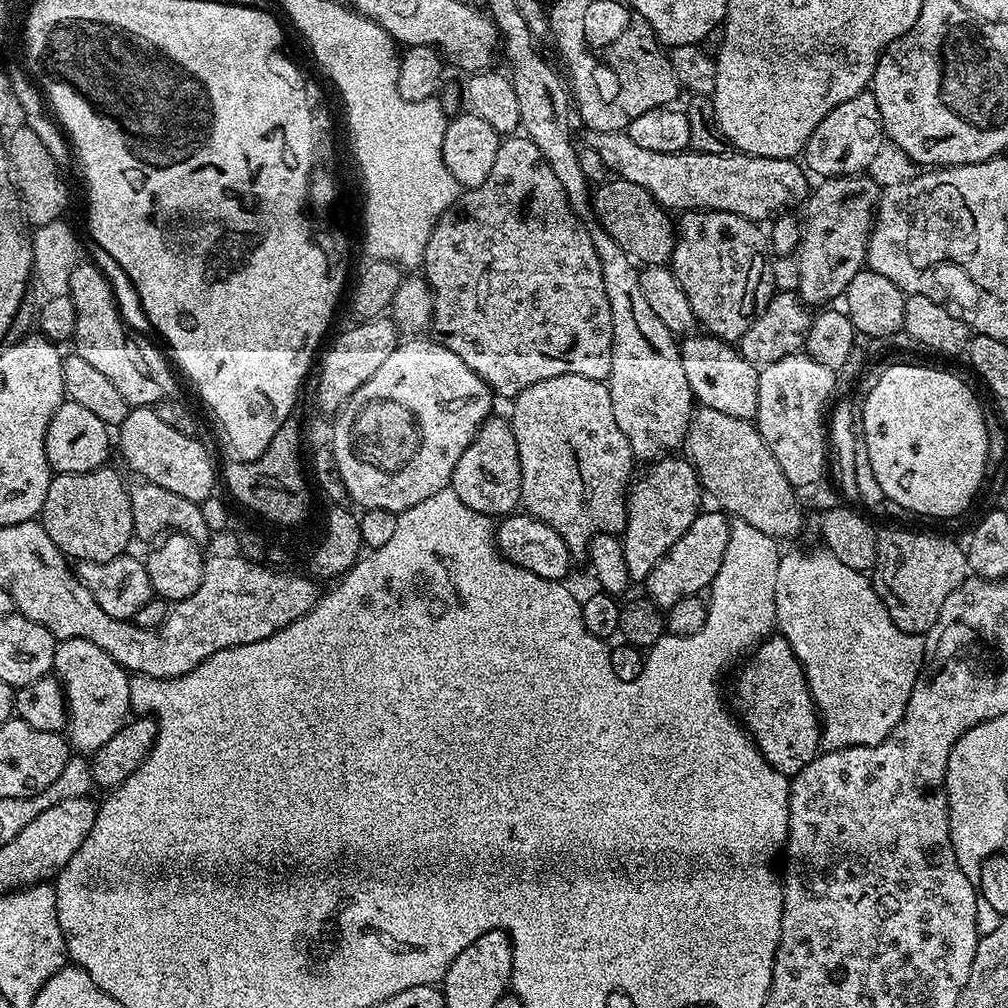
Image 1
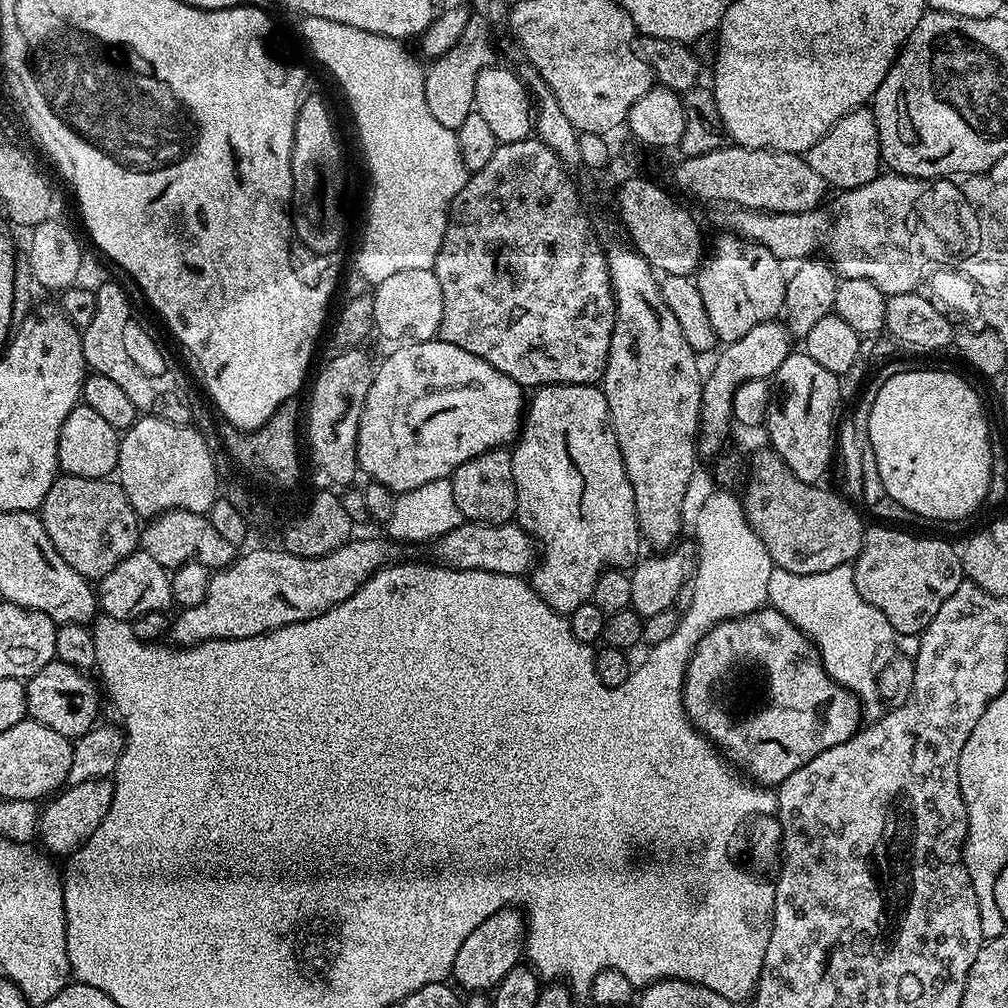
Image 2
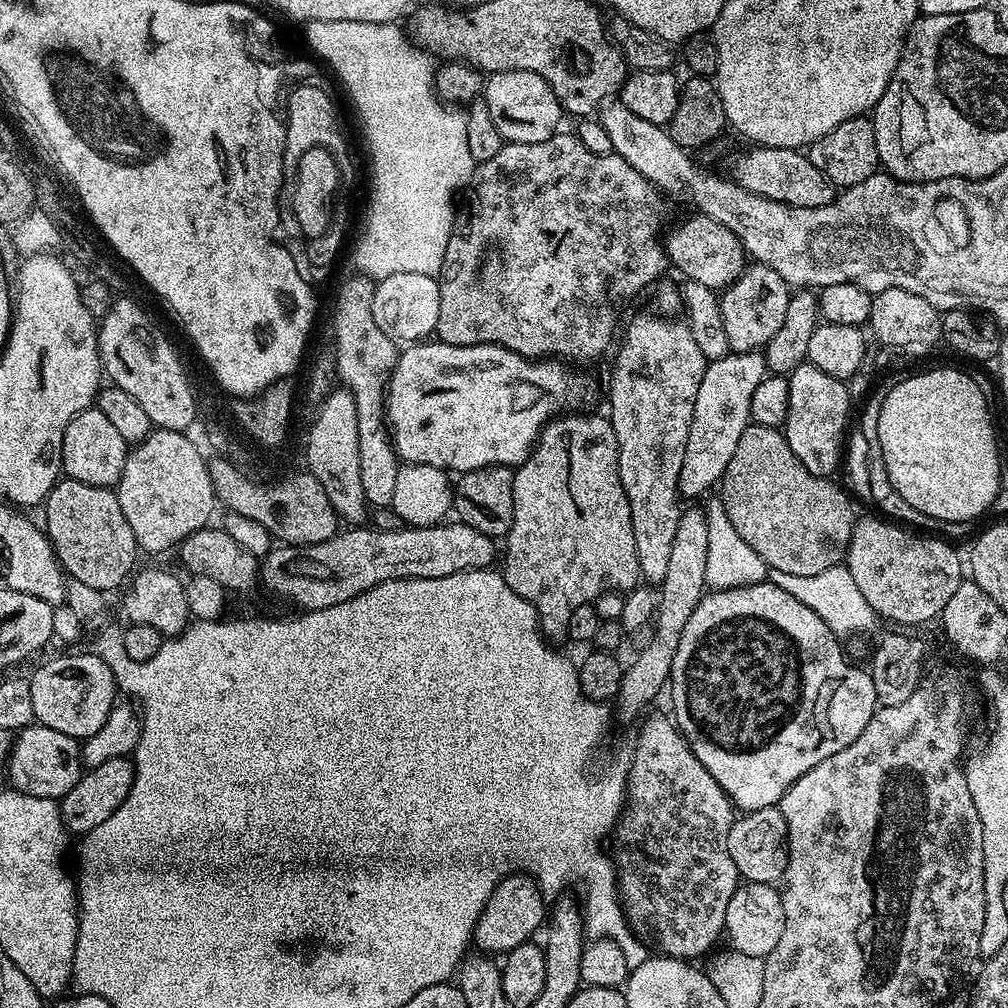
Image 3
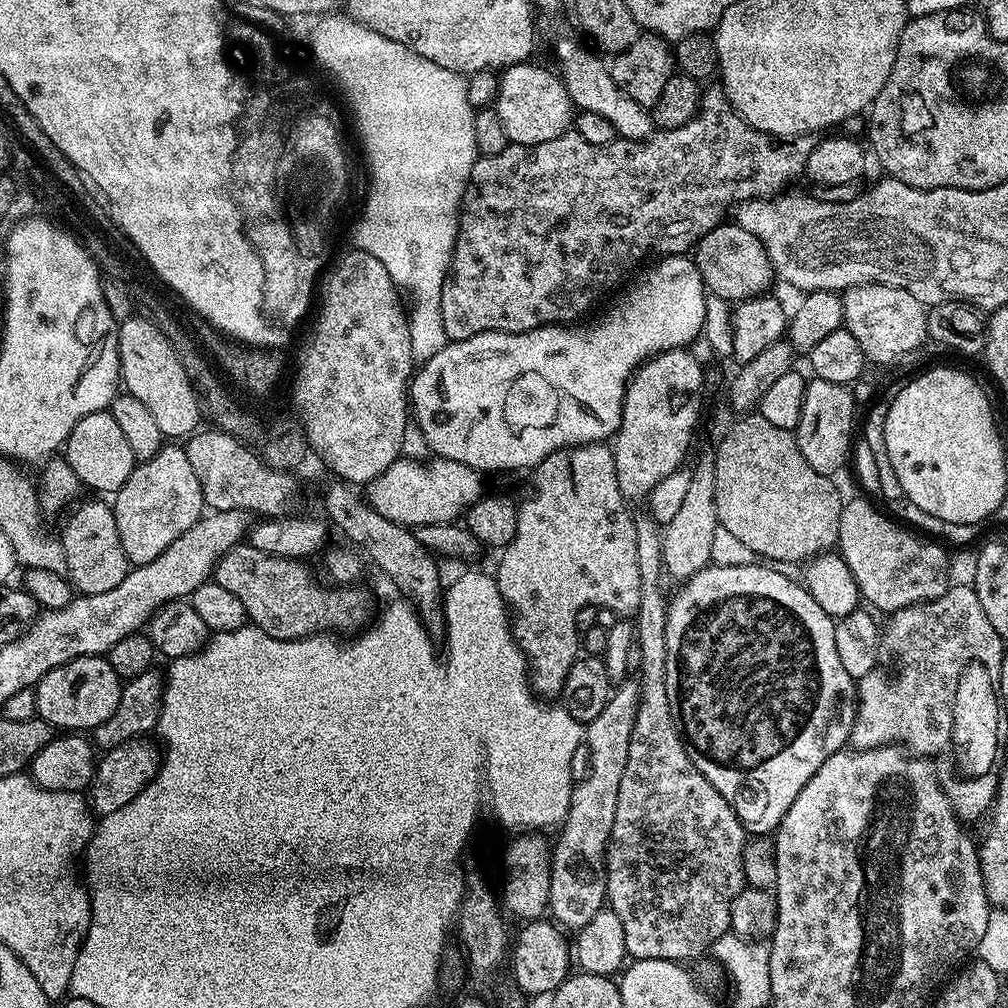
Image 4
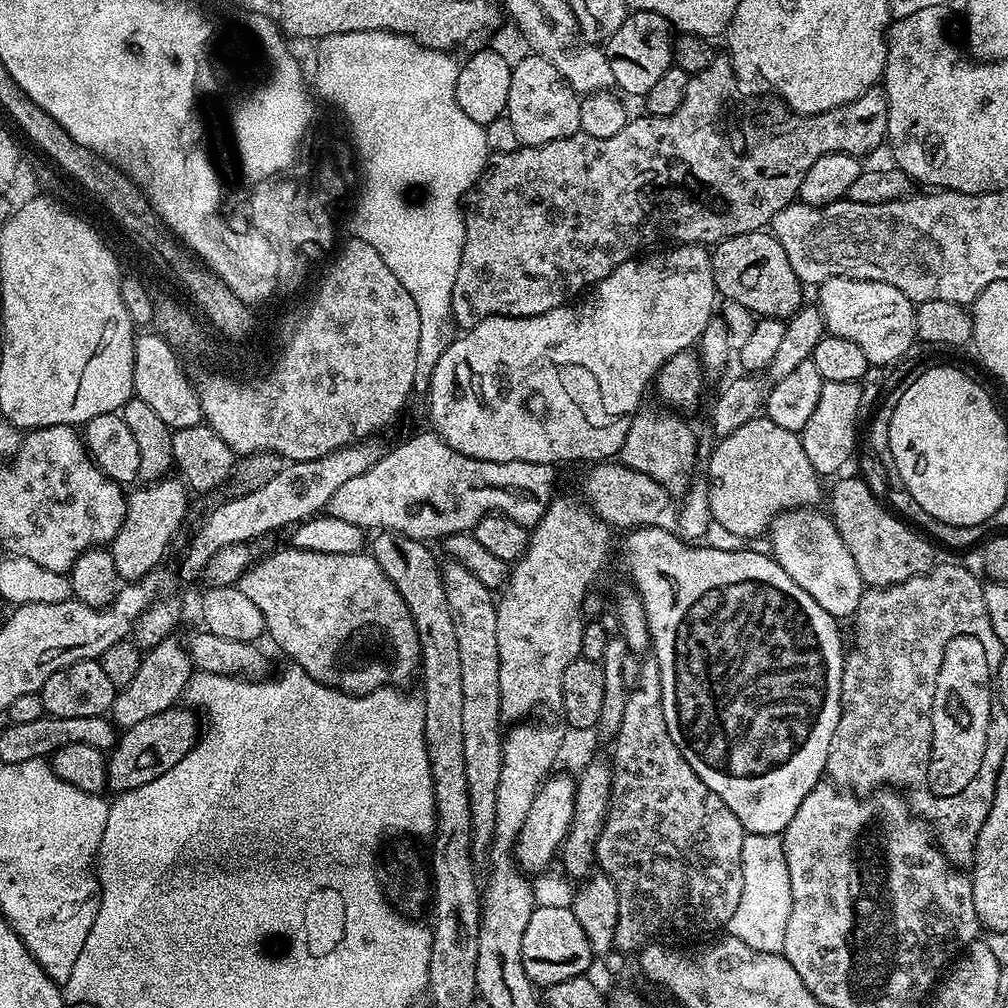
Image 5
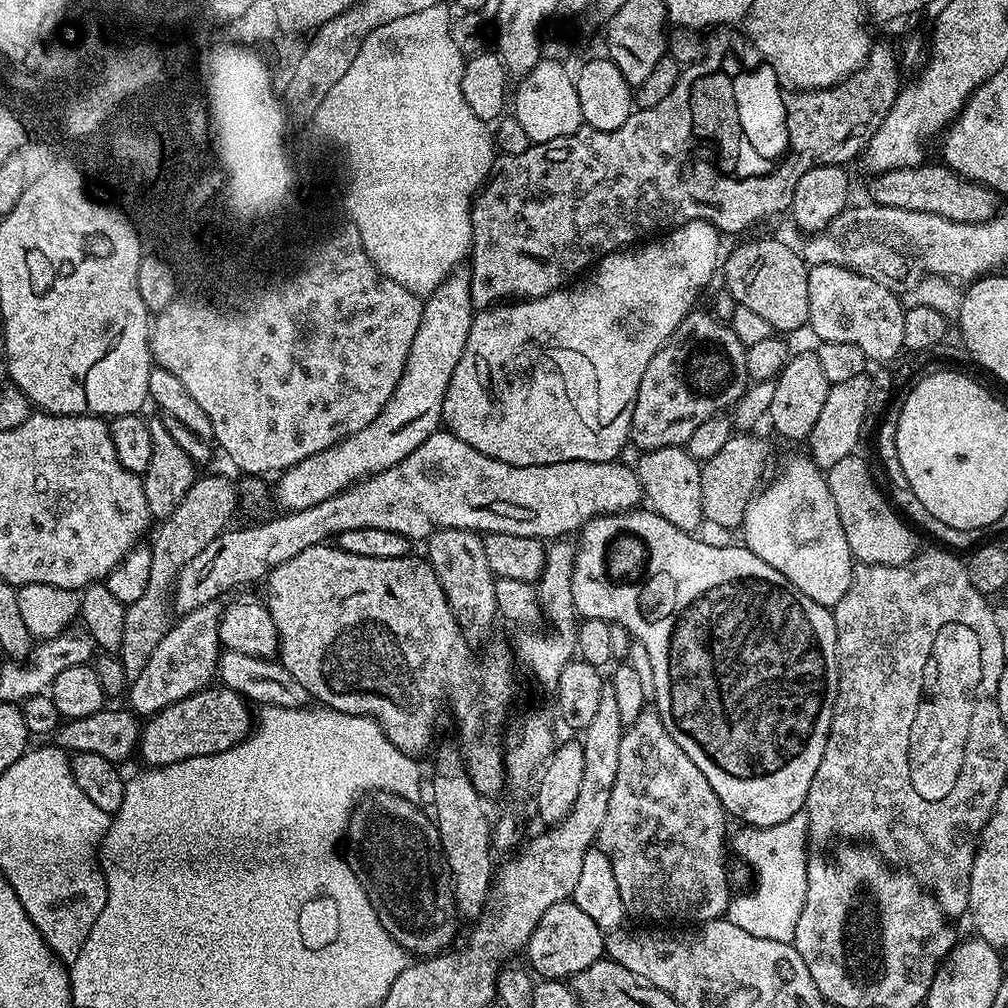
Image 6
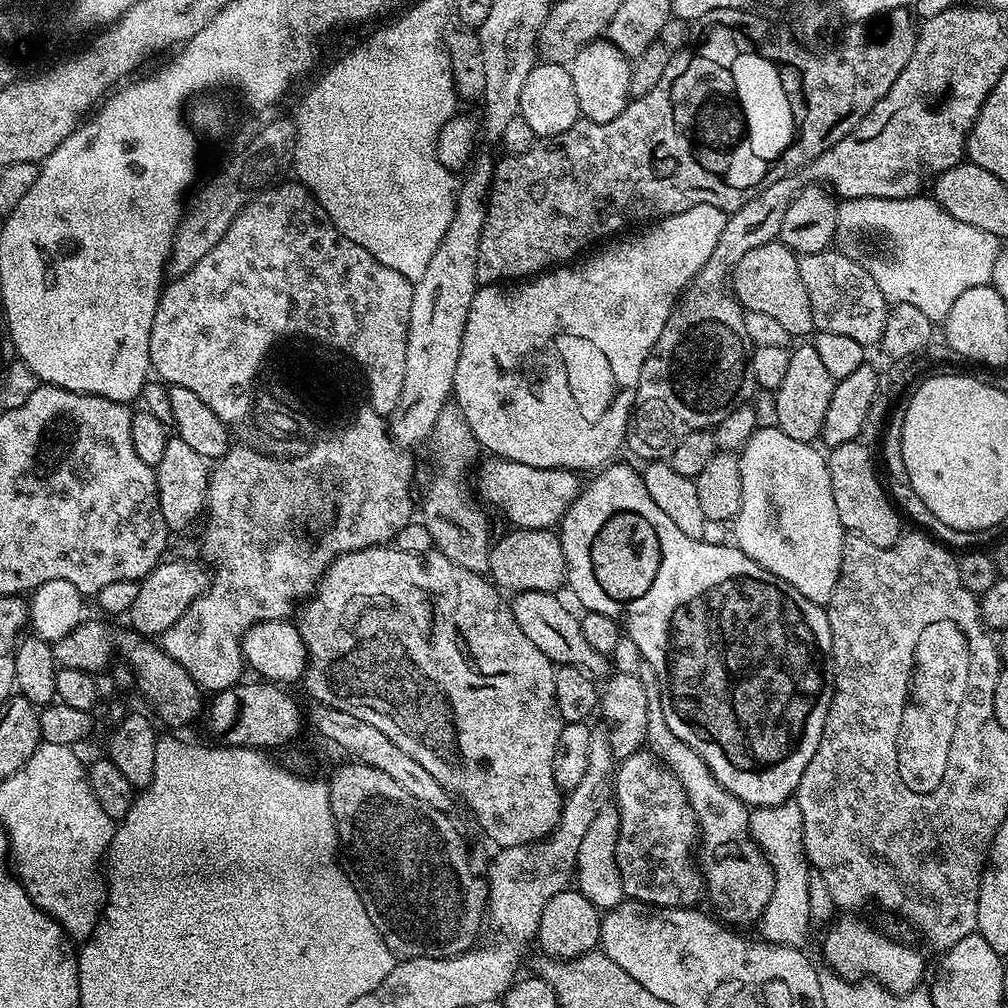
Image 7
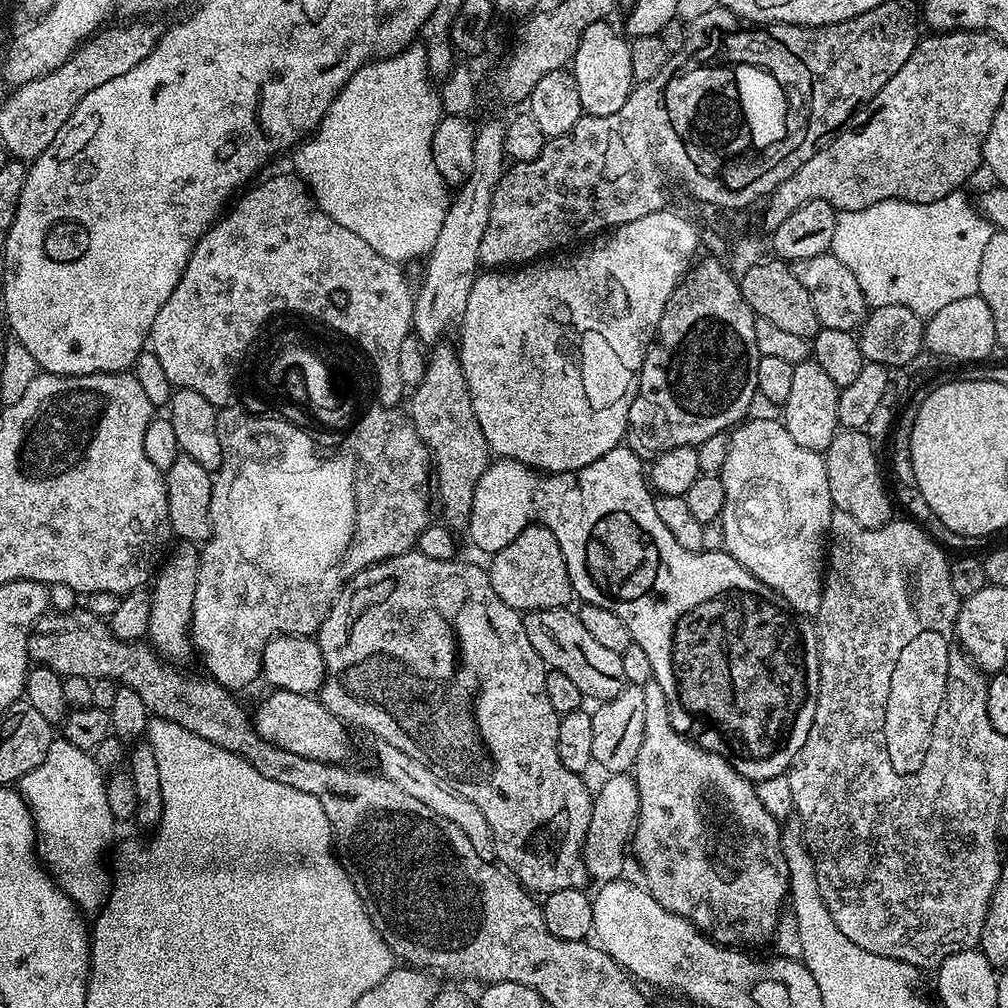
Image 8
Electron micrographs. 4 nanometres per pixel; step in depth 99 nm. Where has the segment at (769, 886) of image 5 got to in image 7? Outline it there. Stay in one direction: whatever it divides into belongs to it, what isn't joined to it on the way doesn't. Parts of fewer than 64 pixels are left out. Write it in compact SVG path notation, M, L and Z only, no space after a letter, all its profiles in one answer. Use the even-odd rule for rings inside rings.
M795 799L773 808L751 809L748 814L748 832L753 842L763 850L774 874L774 894L770 894L770 902L766 902L766 910L760 915L759 935L770 944L803 949L814 921L810 914L810 865L808 855L804 852L802 810L796 805Z

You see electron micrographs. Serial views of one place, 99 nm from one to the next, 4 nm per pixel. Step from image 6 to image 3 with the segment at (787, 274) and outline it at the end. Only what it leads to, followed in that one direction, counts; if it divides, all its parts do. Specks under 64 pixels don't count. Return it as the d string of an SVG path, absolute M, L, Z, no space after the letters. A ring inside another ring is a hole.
M692 214L689 220L682 221L669 236L667 233L666 251L669 265L677 268L684 280L702 282L702 286L717 290L732 285L746 267L746 253L740 239L720 222L699 214Z

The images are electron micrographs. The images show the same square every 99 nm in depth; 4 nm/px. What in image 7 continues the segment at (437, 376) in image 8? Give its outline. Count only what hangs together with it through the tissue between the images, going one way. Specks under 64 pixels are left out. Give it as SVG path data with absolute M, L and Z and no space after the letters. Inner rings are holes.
M450 402L444 407L442 414L438 414L438 422L434 422L434 430L430 437L431 444L432 460L436 463L436 477L424 496L422 523L426 530L430 530L435 551L441 552L443 556L450 558L450 562L466 570L487 573L490 547L488 520L484 517L485 509L476 508L477 501L474 499L469 480L470 473L481 459L482 449L474 438L462 410L456 407L455 403Z

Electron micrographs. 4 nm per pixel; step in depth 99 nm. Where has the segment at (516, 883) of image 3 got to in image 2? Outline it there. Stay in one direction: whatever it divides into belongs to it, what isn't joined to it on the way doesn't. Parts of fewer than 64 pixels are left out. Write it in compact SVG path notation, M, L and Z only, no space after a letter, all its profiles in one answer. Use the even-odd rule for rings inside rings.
M509 906L490 914L490 918L486 918L486 922L470 933L466 942L462 942L458 958L454 958L451 979L461 989L464 987L468 994L484 994L495 989L502 978L506 978L506 974L510 974L510 970L521 963L526 952L527 938L528 922L521 909Z

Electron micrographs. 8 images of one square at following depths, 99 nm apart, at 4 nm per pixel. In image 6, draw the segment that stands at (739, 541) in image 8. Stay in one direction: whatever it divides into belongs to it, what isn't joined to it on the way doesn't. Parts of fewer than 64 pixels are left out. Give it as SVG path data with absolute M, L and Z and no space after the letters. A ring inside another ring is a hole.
M807 455L786 461L776 481L769 488L761 487L752 497L743 532L743 543L750 551L822 607L835 608L842 594L850 590L854 571L850 542L846 542L842 522L838 522L838 506L834 506L828 477Z

